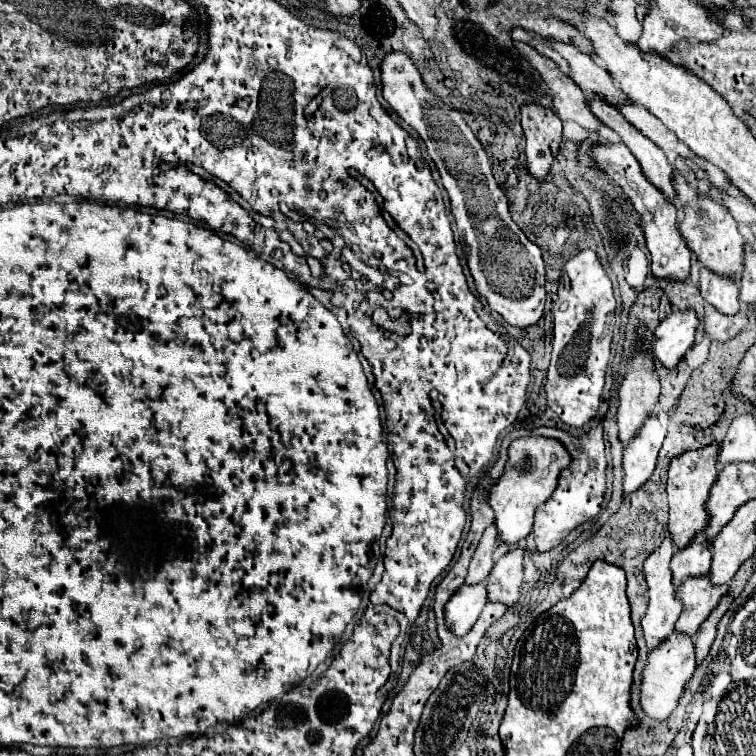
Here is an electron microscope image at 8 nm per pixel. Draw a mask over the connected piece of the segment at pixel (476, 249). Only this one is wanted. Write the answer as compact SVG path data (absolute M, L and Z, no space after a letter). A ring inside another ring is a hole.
M389 53L381 63L383 97L425 141L429 157L435 161L441 183L451 199L451 213L467 245L467 265L475 279L477 291L487 299L509 325L525 329L535 325L545 305L545 263L541 249L531 243L509 215L505 193L499 189L485 147L463 121L461 113L447 107L429 91L405 53Z

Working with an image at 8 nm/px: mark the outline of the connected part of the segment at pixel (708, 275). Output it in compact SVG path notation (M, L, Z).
M701 269L701 279L699 279L699 291L701 297L713 305L717 311L723 315L737 315L741 311L739 305L739 285L735 285L729 279L723 279L709 269Z

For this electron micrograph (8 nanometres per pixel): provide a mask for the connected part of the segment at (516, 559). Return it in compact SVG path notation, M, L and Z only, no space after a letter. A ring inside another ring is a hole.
M519 543L515 549L511 549L495 563L487 579L489 601L501 601L505 605L517 603L519 589L523 585L523 569L525 569L523 557L525 557L525 547L523 543Z

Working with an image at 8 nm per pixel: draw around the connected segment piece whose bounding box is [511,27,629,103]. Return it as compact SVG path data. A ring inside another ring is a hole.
M519 27L511 29L511 37L513 37L515 41L523 41L523 43L531 45L535 51L539 51L541 55L545 55L545 57L549 57L551 61L555 61L555 65L557 65L567 77L571 77L571 79L583 89L585 95L597 93L597 95L603 95L609 103L629 103L629 99L615 87L615 83L613 83L611 75L607 73L607 69L601 67L597 61L593 61L587 53L579 51L577 47L571 47L571 45L567 45L567 43L559 43L557 39L543 39L543 35L535 33L535 31L519 29Z

